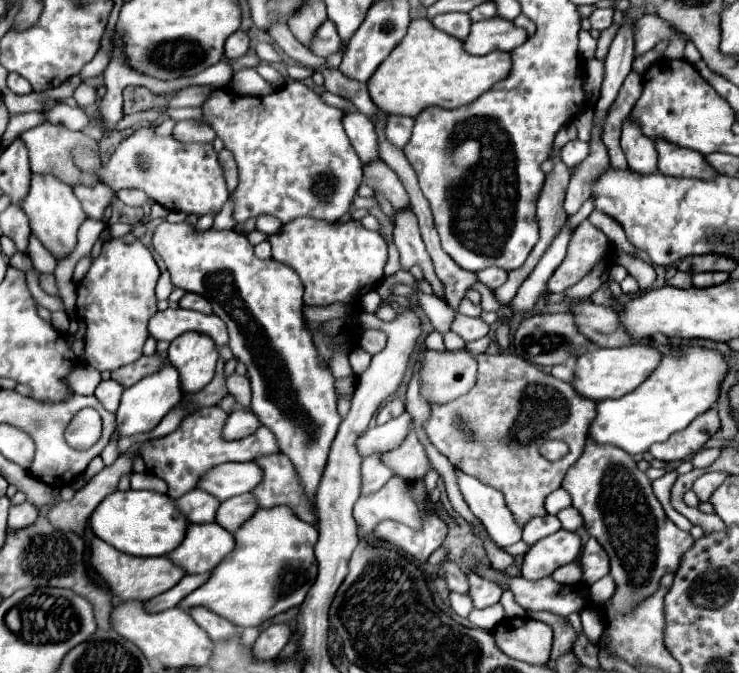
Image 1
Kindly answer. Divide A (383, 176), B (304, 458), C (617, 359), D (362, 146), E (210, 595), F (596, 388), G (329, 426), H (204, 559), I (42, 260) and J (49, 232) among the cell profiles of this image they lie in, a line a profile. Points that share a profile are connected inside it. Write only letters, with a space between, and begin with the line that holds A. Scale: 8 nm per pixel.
A
B G
C F
D
E
H
I
J

